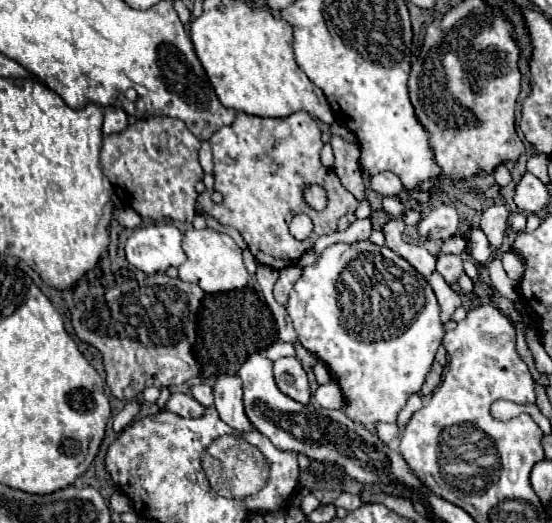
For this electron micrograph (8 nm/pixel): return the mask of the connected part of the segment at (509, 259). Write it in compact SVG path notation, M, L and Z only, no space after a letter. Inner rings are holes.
M510 250L503 254L501 261L504 270L506 270L506 274L508 274L512 280L519 281L522 277L522 272L524 272L522 260L520 260L516 254L512 254Z

